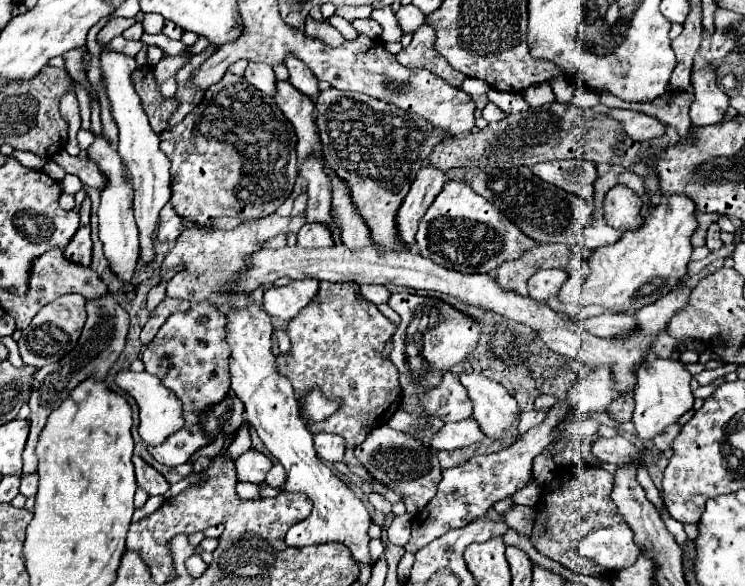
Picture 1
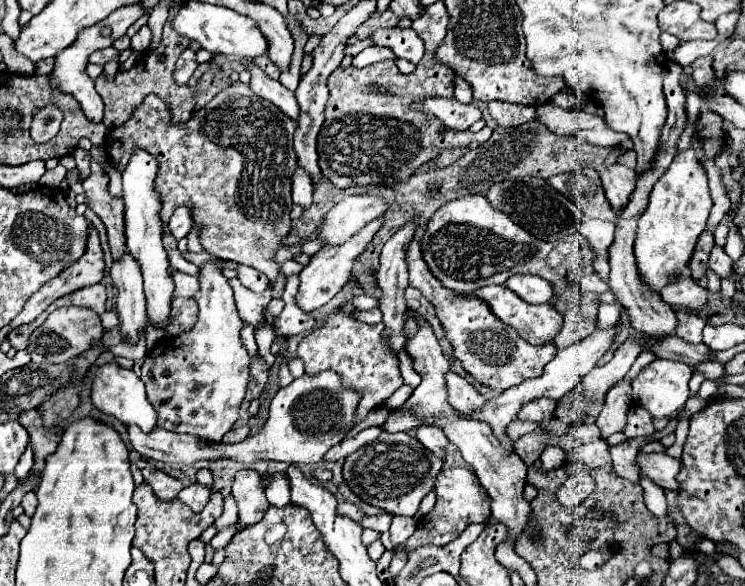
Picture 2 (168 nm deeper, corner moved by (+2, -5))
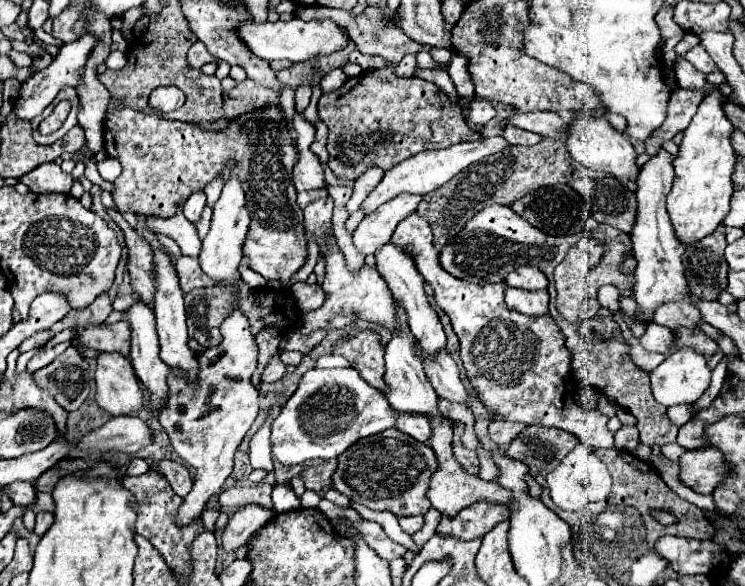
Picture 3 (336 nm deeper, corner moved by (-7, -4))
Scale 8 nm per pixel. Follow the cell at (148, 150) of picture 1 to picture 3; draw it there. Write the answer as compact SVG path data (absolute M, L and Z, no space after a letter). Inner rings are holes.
M158 248L154 250L154 260L152 260L152 280L154 280L154 312L156 312L156 330L160 338L160 358L172 366L172 368L182 368L190 380L196 378L198 372L198 362L196 354L188 348L188 330L186 330L186 310L184 310L184 292L180 288L178 272L176 266L172 264L170 256Z

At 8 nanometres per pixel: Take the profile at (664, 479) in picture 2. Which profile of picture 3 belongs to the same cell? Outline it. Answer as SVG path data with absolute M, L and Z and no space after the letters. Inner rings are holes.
M706 446L702 450L686 450L680 460L680 480L698 494L712 494L722 482L726 466L722 466L722 452Z

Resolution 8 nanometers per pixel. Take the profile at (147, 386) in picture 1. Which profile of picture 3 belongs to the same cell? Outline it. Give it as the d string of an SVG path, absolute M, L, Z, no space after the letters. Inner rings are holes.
M118 352L100 354L96 366L96 404L112 416L132 414L144 406L144 390L128 358Z

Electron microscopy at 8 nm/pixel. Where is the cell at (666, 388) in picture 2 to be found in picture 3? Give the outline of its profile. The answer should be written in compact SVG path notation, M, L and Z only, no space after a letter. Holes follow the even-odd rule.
M682 348L650 372L650 382L658 404L694 404L710 384L710 370L702 354Z

